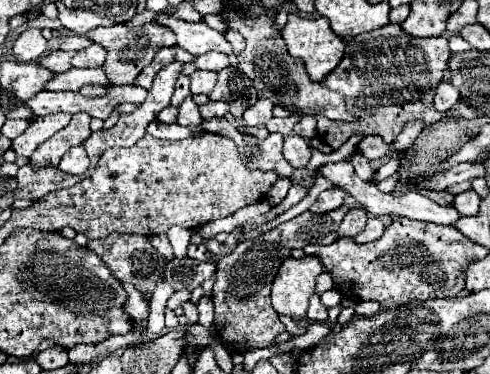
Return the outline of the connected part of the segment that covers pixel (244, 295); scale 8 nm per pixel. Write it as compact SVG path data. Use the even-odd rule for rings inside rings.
M342 204L340 208L324 214L304 212L290 222L280 224L276 230L266 232L254 240L246 240L236 246L236 250L224 256L216 268L216 284L212 288L212 302L216 308L214 324L226 326L222 330L226 348L230 352L244 352L254 348L266 348L274 344L276 336L286 332L284 324L278 320L278 314L270 302L270 286L284 258L290 256L292 248L304 248L310 242L330 244L338 238L338 226L348 214L350 206Z

